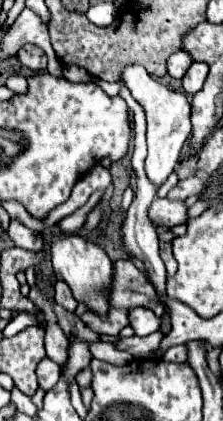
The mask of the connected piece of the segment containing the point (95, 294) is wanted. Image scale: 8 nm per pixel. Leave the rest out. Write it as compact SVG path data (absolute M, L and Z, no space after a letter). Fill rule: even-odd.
M58 235L50 245L50 257L58 279L66 281L78 303L84 303L88 311L106 317L110 311L110 285L114 281L114 265L110 257L92 239L78 235Z

